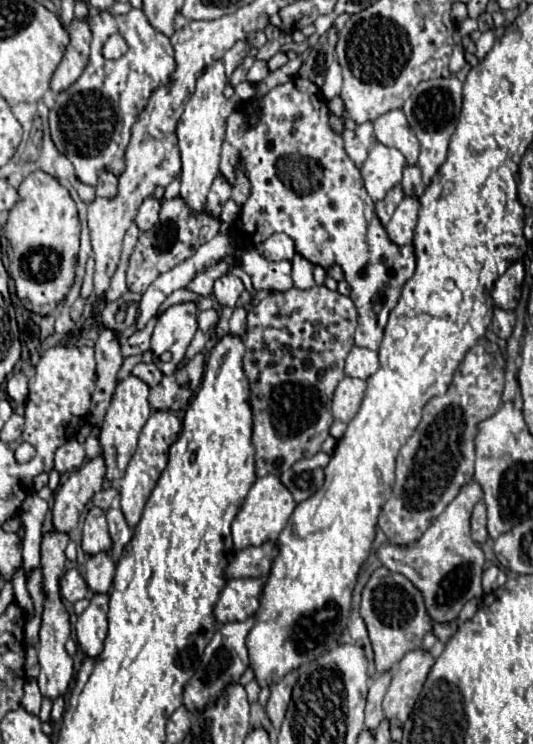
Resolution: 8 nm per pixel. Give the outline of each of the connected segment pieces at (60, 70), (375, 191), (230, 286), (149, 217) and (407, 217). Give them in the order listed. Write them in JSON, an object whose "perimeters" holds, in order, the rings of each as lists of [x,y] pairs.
{"perimeters":[[[[73,19],[73,23],[69,25],[69,45],[65,49],[65,55],[59,63],[59,67],[55,69],[53,77],[51,77],[51,89],[55,93],[61,93],[63,89],[67,89],[69,85],[73,85],[79,75],[83,73],[87,61],[89,61],[89,39],[91,39],[91,31],[87,21],[85,23],[77,23],[77,19]]],[[[377,143],[363,163],[361,177],[369,197],[377,203],[381,201],[389,189],[393,189],[401,181],[401,171],[405,167],[405,157],[401,151],[385,147]]],[[[223,275],[215,281],[215,287],[213,287],[213,297],[219,305],[225,305],[225,307],[235,307],[241,293],[245,291],[243,283],[239,277],[235,275]]],[[[149,195],[143,205],[139,207],[139,213],[135,217],[135,223],[139,227],[139,231],[147,231],[149,227],[153,227],[159,219],[159,209],[161,209],[161,201],[155,199],[153,195]]],[[[405,197],[397,205],[391,221],[385,227],[389,239],[395,245],[409,245],[413,241],[413,231],[415,231],[415,225],[417,225],[417,211],[419,211],[417,199]]]]}

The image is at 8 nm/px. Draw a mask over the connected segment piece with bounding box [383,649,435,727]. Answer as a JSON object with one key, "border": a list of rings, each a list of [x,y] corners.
{"border":[[[423,649],[407,653],[397,663],[383,699],[383,715],[389,721],[389,727],[401,727],[407,721],[433,663],[435,659],[431,653]]]}

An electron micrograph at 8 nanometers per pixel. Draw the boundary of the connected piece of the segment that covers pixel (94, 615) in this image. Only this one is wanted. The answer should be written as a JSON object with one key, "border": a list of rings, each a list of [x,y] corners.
{"border":[[[93,595],[91,605],[75,623],[77,643],[85,657],[97,657],[103,651],[103,641],[107,635],[107,603],[107,595]]]}

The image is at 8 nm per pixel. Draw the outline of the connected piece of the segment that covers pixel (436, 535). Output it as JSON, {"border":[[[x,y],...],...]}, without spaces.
{"border":[[[475,481],[467,483],[453,499],[453,503],[447,505],[447,509],[429,525],[417,543],[401,547],[387,543],[377,551],[377,557],[389,571],[405,575],[421,591],[431,623],[455,621],[467,601],[483,595],[481,573],[485,557],[481,547],[471,539],[469,531],[469,515],[479,499],[481,487]]]}

